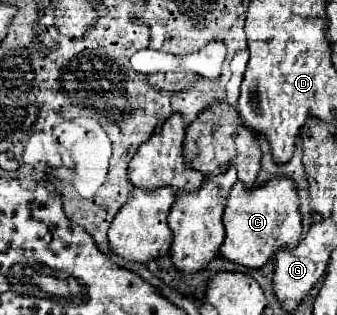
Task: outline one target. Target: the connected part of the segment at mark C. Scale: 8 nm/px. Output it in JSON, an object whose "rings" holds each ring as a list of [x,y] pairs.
{"rings":[[[272,178],[260,188],[246,190],[242,182],[236,182],[230,190],[224,210],[226,240],[220,246],[220,256],[246,266],[262,268],[282,248],[294,248],[302,240],[302,222],[298,212],[298,190],[288,178]]]}

